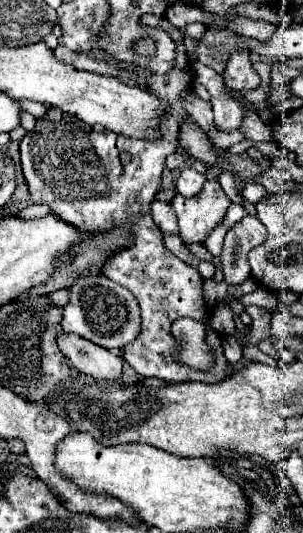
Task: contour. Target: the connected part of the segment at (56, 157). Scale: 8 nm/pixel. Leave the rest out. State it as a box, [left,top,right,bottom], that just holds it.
[20,28,232,382]

